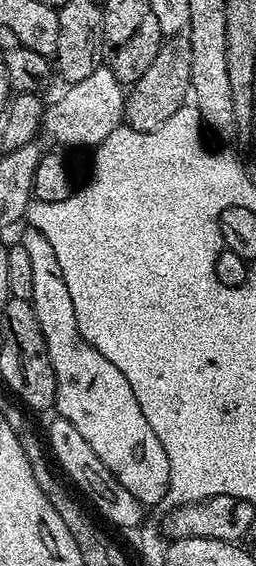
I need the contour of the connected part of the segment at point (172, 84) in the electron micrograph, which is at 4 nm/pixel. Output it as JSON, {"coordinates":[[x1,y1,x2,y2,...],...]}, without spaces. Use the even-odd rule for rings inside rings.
{"coordinates":[[184,35,168,37,160,45,153,63,132,83,124,101,124,121,134,131,156,130,173,113,186,105,190,95,191,76,192,46]]}

